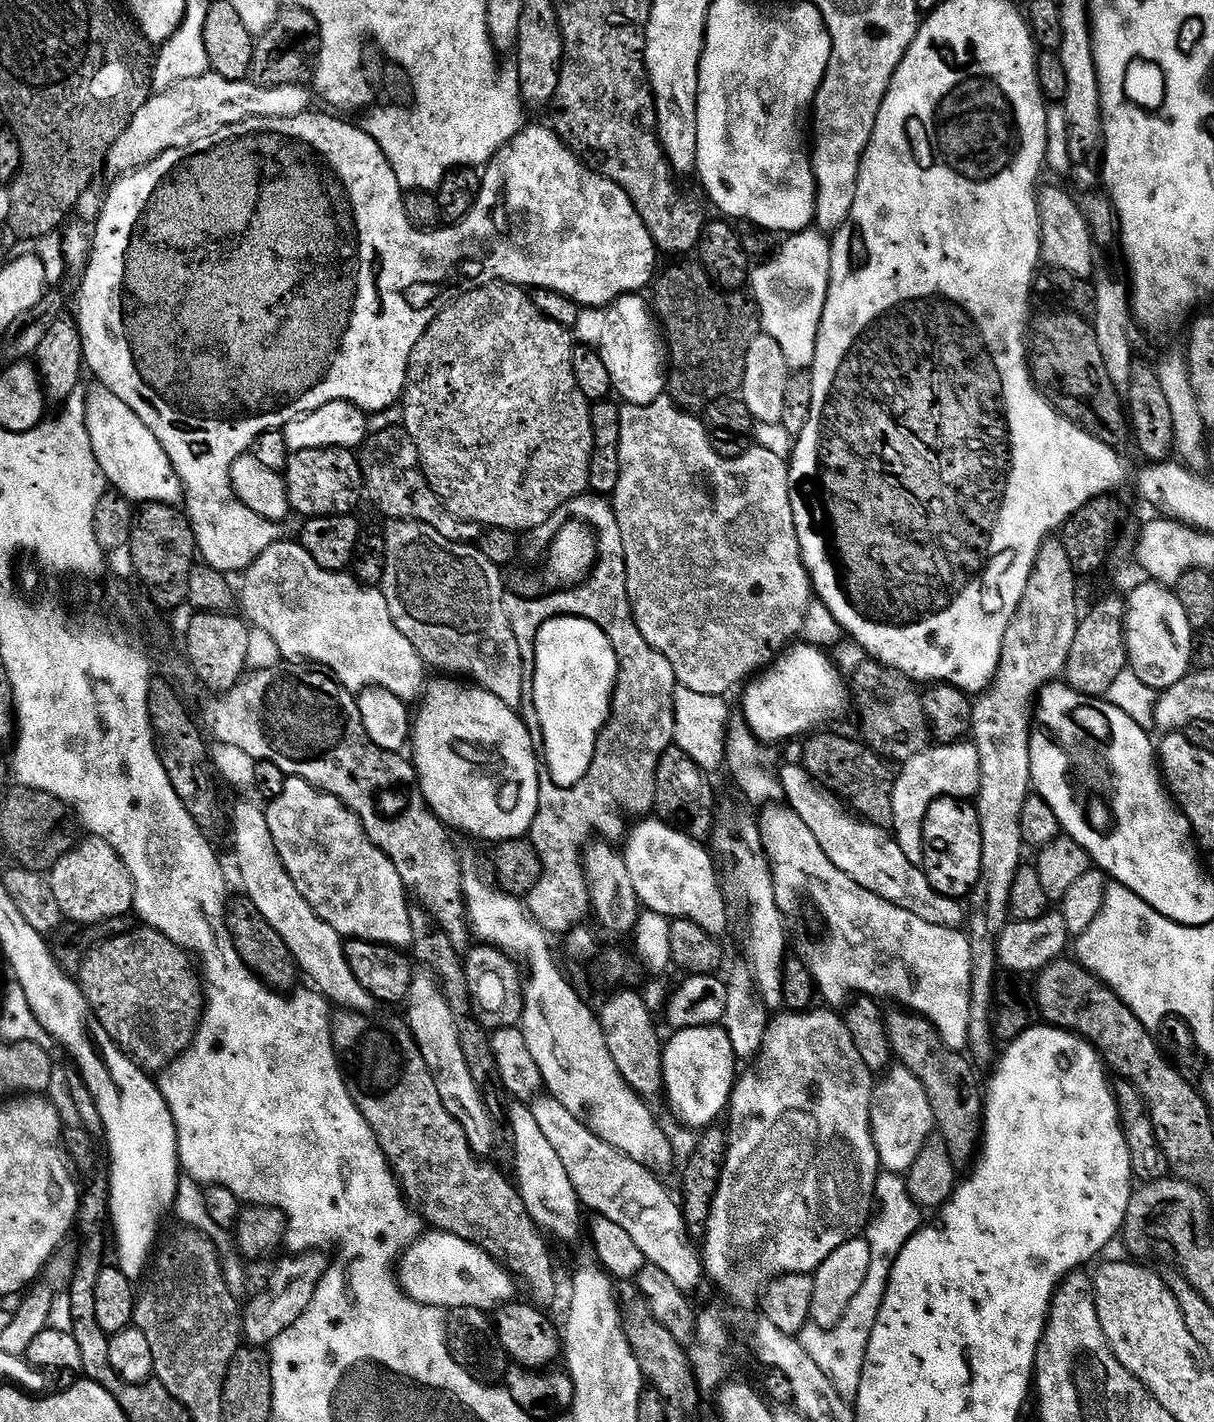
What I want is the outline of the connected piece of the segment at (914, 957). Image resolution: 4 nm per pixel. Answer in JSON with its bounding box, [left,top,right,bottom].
[793,857,972,1051]

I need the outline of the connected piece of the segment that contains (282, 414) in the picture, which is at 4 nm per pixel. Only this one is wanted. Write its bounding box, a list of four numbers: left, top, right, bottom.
[75,111,430,512]

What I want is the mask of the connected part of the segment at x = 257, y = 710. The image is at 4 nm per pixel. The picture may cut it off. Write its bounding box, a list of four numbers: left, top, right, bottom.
[200,661,304,779]

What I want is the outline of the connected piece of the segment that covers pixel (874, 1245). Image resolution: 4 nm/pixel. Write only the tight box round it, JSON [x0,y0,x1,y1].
[797,1172,924,1404]

